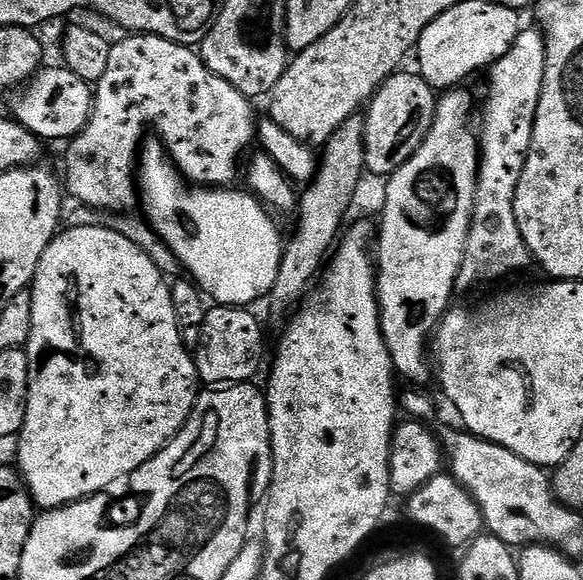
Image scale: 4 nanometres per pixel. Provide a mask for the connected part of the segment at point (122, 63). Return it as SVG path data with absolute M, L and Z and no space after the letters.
M130 33L122 38L126 39L120 40L119 43L115 42L111 46L108 53L108 69L104 69L104 77L100 77L100 81L93 88L94 107L90 111L90 120L87 121L84 129L78 135L69 140L67 147L70 148L66 151L66 179L64 175L65 190L67 192L70 190L78 198L77 202L83 207L95 207L98 211L109 211L111 213L133 212L134 207L136 207L136 160L140 155L140 144L147 134L147 132L145 133L146 127L155 127L159 131L155 132L160 136L166 150L169 151L174 166L182 172L191 184L213 189L229 188L233 184L230 182L237 175L239 178L240 164L243 162L242 150L249 143L253 144L256 139L256 114L254 115L253 109L250 108L251 100L240 94L232 85L228 85L228 81L224 81L224 77L216 77L216 73L212 73L212 69L208 69L208 65L202 60L201 54L194 47L185 47L183 43L173 43L159 35L145 33Z

